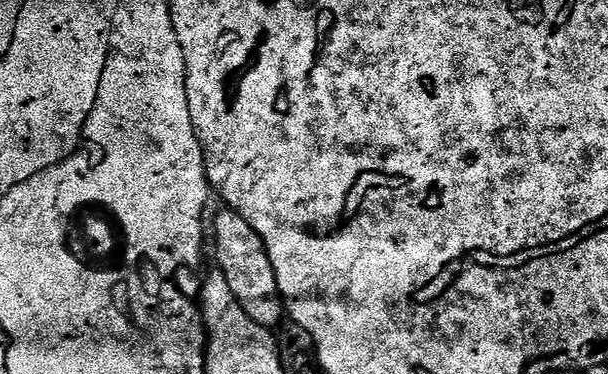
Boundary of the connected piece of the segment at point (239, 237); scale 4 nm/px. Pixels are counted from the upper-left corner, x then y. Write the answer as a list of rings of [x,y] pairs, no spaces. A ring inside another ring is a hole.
[[[222,208],[214,218],[214,250],[218,253],[217,269],[228,280],[228,288],[238,297],[238,303],[256,320],[256,324],[274,328],[283,321],[284,303],[278,293],[276,272],[272,268],[272,260],[268,260],[268,252],[264,248],[264,240],[244,220],[244,216],[235,210]]]

